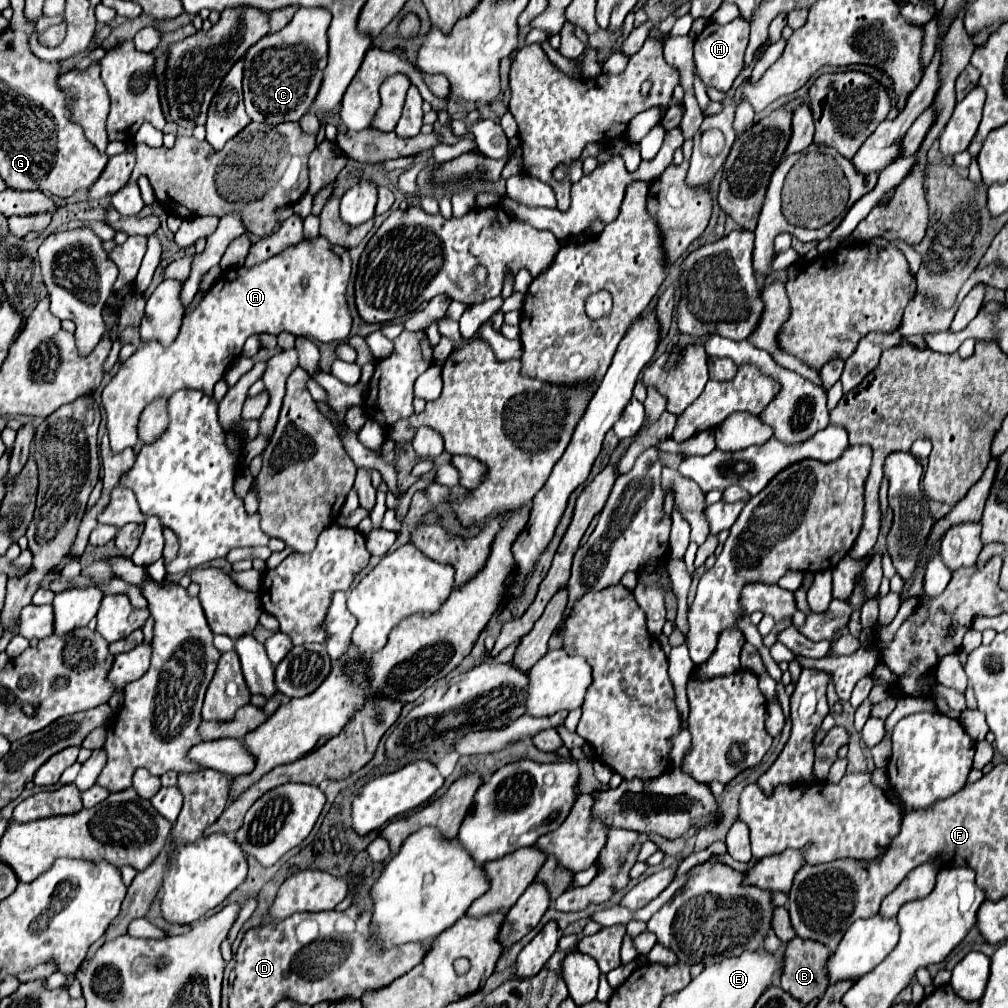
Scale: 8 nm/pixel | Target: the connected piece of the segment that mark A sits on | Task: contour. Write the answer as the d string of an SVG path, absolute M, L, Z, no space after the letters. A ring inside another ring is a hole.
M318 236L314 240L304 240L298 246L286 248L284 252L268 258L266 262L254 266L254 268L230 268L226 274L222 272L216 284L204 294L204 298L194 306L192 312L184 316L182 328L178 338L164 348L158 340L150 340L142 344L136 354L132 354L126 362L120 364L116 376L108 382L108 386L102 392L102 404L106 406L108 414L108 434L110 434L110 446L118 448L116 452L124 448L136 448L138 436L136 436L136 420L150 404L150 400L158 396L172 396L174 392L182 388L200 390L206 396L212 396L212 388L218 380L224 378L224 372L232 360L236 360L242 352L242 346L248 336L252 334L280 334L290 332L294 336L314 338L318 342L342 342L350 334L350 310L346 306L346 286L350 280L350 262L342 268L340 256L334 254L332 244ZM302 278L308 280L308 286L302 286Z

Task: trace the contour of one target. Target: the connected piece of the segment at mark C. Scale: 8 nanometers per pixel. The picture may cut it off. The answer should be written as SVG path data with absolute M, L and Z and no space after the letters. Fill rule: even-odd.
M298 8L290 24L260 38L244 58L244 102L254 122L298 122L312 106L322 72L328 64L328 26L332 14L326 8Z

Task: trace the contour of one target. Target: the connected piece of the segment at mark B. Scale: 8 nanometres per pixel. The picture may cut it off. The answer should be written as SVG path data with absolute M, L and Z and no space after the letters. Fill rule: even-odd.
M792 938L784 952L784 970L780 988L796 998L802 1006L820 998L828 988L828 962L830 950L824 944Z

